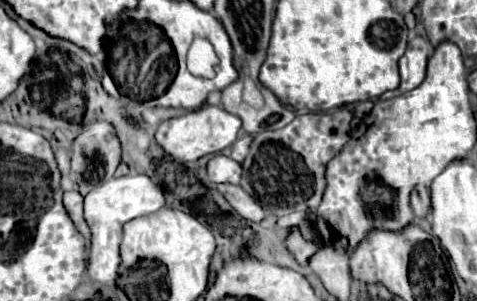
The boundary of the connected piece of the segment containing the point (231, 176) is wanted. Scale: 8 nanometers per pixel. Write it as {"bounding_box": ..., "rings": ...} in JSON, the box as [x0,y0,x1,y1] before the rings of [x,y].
{"bounding_box":[206,154,242,184],"rings":[[[214,154],[208,164],[206,164],[206,172],[210,182],[228,182],[228,184],[238,184],[240,182],[240,174],[242,174],[242,166],[232,160],[226,154]]]}

